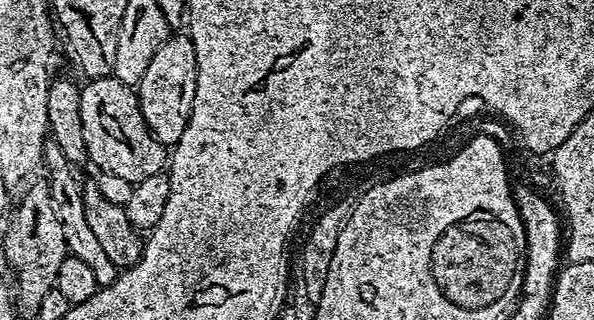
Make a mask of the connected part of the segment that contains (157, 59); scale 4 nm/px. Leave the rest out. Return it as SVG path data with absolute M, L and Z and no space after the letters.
M168 35L167 41L160 46L157 54L153 54L153 62L149 62L149 67L145 69L145 74L137 85L143 117L151 132L165 146L173 146L181 138L193 110L193 94L196 90L197 58L190 35Z

